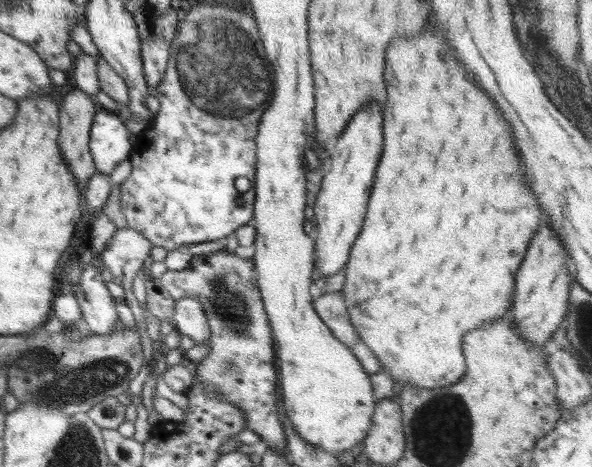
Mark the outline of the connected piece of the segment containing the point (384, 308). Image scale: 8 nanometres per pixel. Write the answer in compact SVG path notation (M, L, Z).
M427 20L421 33L415 38L395 38L387 48L384 61L383 77L387 90L387 103L383 107L383 151L377 164L364 224L350 250L350 258L344 269L345 282L340 292L346 299L351 325L354 326L360 340L374 352L374 357L378 359L384 372L394 380L397 394L400 393L400 387L405 384L438 390L438 386L448 386L458 382L466 372L462 348L464 335L480 326L486 326L492 320L498 320L511 306L516 286L515 274L522 265L532 238L544 220L543 210L539 207L535 194L531 192L527 182L526 184L522 182L524 173L521 168L521 158L512 148L514 144L512 138L508 138L510 136L508 124L502 120L494 102L474 84L468 82L468 78L462 72L463 66L453 56L451 46L445 42L439 28L432 27L430 20Z

